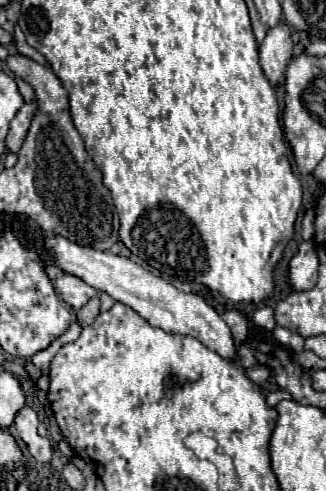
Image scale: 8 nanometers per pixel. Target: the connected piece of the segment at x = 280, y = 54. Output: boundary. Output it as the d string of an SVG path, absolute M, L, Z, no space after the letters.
M279 23L277 27L269 29L265 41L259 45L259 57L261 67L267 77L267 81L277 87L285 79L285 69L293 57L293 41L291 31L285 23Z

